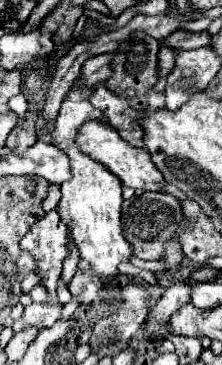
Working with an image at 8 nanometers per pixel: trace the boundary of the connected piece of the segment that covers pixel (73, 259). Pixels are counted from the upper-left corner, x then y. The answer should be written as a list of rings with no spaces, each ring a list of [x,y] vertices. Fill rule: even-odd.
[[[69,228],[69,246],[71,246],[71,254],[65,258],[65,262],[63,262],[63,280],[65,280],[65,284],[69,284],[69,280],[75,276],[75,272],[79,270],[77,268],[77,264],[79,264],[79,250],[77,250],[77,246],[75,246],[75,242],[73,242],[73,236],[71,236],[71,228]]]

